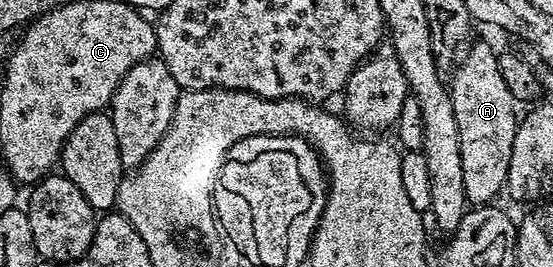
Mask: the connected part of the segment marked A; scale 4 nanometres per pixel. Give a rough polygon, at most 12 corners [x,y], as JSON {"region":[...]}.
{"region":[[476,41],[449,80],[471,206],[504,193],[517,103]]}

